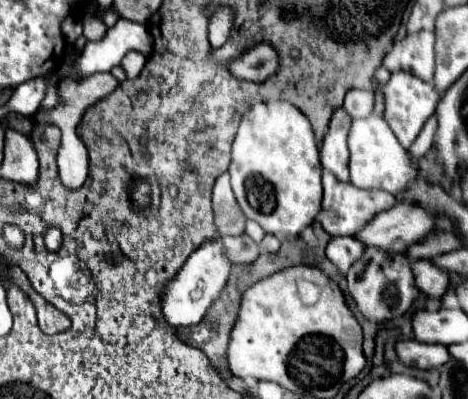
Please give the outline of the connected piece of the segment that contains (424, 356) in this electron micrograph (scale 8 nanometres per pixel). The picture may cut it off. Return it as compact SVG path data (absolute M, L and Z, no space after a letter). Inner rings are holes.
M418 340L396 342L398 360L416 368L438 368L448 362L450 354L444 344L420 344Z

